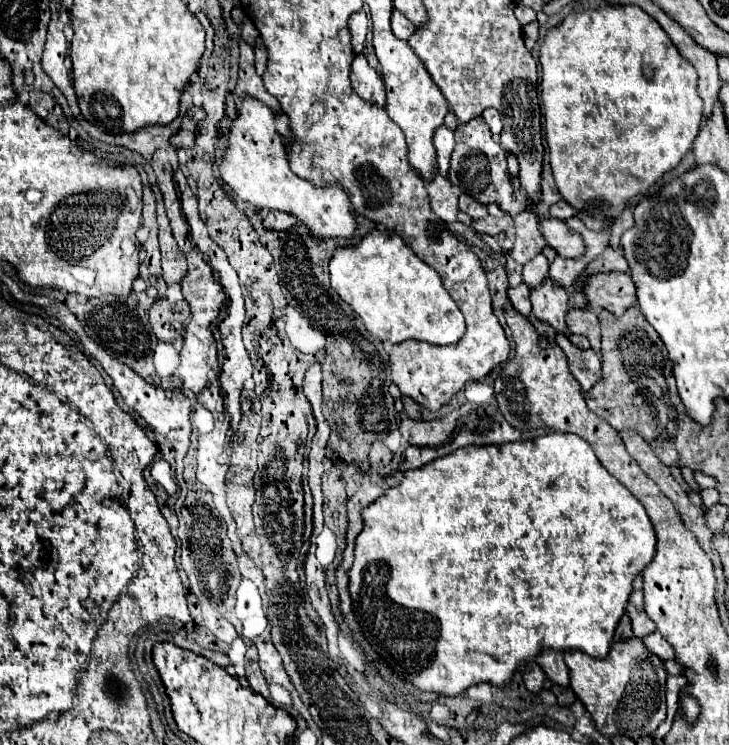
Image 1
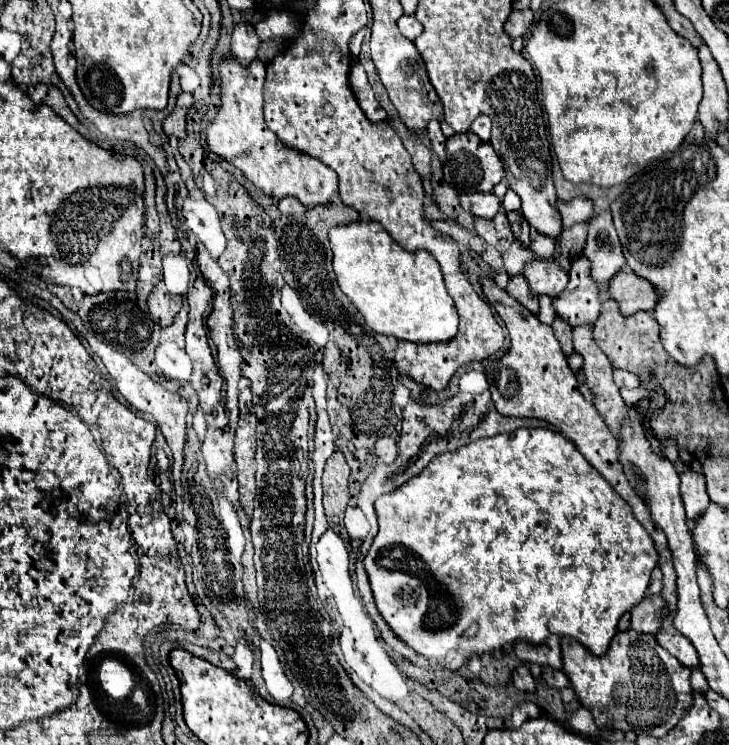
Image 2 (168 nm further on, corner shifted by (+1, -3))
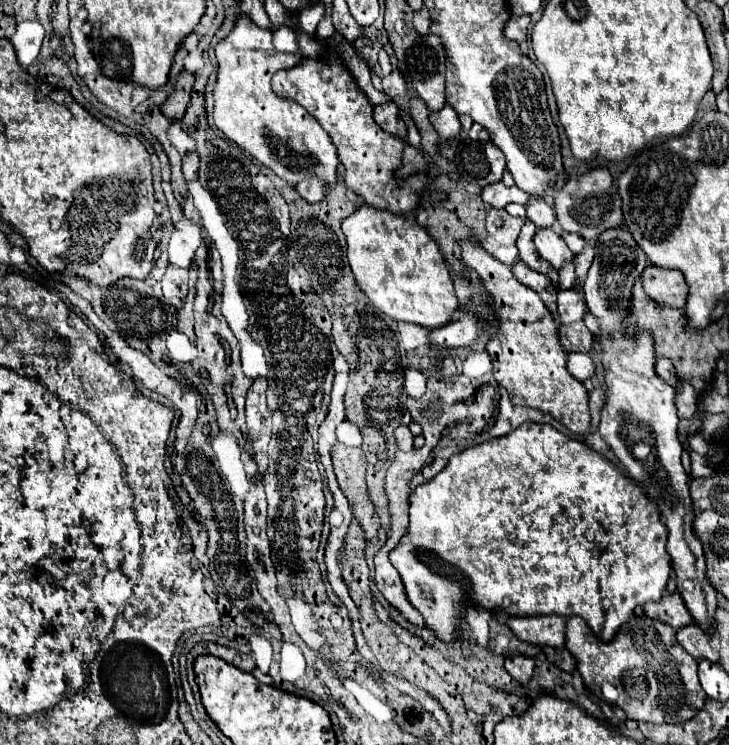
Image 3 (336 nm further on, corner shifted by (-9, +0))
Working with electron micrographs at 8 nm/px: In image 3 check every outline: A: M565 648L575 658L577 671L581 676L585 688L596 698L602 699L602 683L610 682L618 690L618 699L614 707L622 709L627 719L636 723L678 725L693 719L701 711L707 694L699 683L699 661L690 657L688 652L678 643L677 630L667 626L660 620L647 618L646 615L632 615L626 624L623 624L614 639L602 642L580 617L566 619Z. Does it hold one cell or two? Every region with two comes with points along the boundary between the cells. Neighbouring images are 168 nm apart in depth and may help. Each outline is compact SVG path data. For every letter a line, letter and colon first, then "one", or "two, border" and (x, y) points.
A: one

